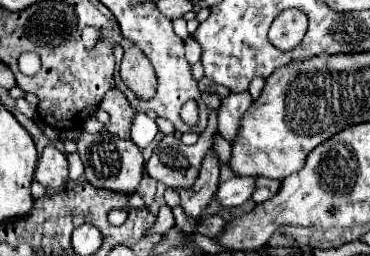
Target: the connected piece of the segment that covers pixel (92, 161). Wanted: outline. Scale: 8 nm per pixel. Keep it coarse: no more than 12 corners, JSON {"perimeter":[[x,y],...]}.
{"perimeter":[[110,133],[76,137],[84,177],[102,189],[134,193],[140,149]]}

